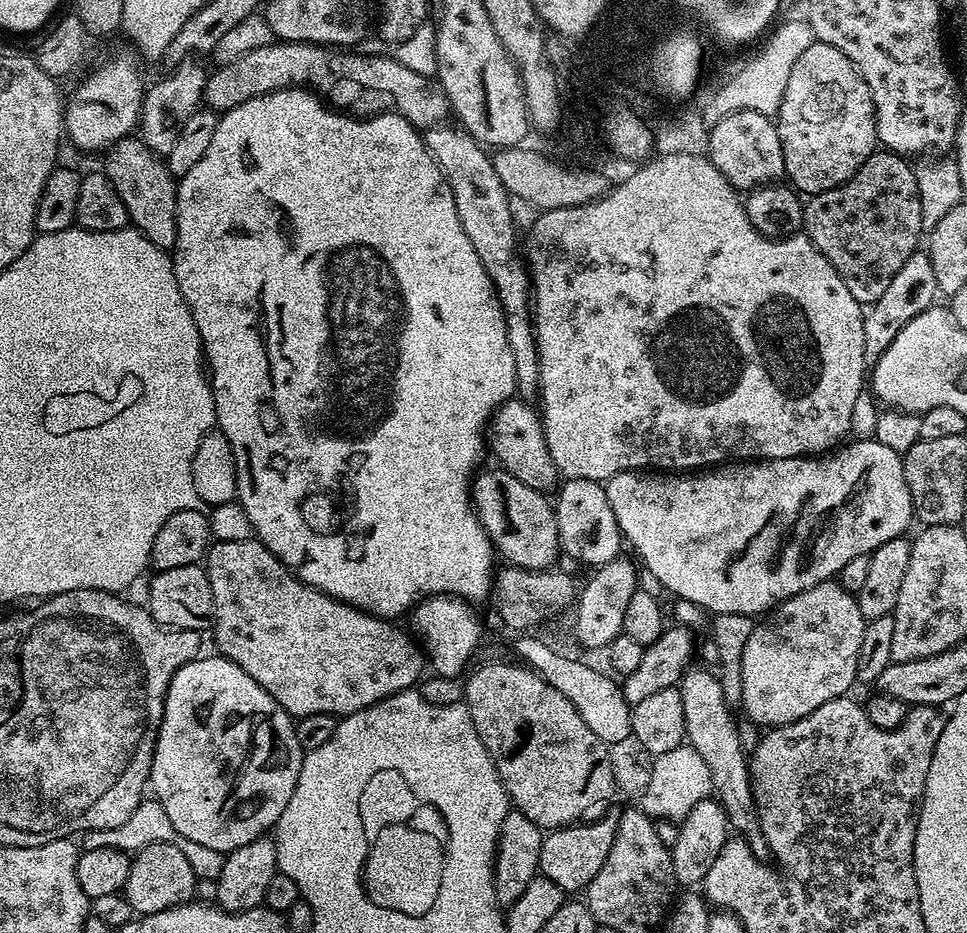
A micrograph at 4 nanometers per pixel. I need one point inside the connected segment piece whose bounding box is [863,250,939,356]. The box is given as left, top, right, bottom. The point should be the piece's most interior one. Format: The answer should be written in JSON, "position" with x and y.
{"position":[913,290]}

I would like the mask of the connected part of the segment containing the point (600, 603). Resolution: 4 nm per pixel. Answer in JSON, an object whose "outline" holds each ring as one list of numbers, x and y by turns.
{"outline":[[586,478,565,479,559,485,560,493,554,496,554,507,556,510,556,522,558,524,558,538,560,539,560,550,565,557,577,560,580,564,604,564,596,572,581,590,577,593,574,604,574,636,577,642,586,648,607,647,614,637,621,635,624,627,627,603,638,590,638,576,633,564,628,560,612,560,622,548,622,537,620,527,614,518,614,512,610,510,610,504,606,498,604,484,598,480,587,480]]}

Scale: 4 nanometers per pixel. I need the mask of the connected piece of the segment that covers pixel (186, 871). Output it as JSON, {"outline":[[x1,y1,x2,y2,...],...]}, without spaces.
{"outline":[[158,842,142,849,131,857,130,874,124,883,123,896,127,898,133,913,141,916,158,914,162,910,170,910,179,904,189,903,196,892,198,877,186,862,186,854,178,850,176,844]]}

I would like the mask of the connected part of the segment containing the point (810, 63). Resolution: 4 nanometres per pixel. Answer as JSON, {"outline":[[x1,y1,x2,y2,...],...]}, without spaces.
{"outline":[[813,42,799,56,798,62,794,62,794,70,790,70,790,79,786,81,786,90,782,94,782,106,780,107,778,119,776,120,776,129,782,142,784,176,786,177,787,183,805,197,816,196,819,192,825,192,826,190,834,190,834,186,842,186,842,182,846,182,852,177,872,157,873,152,877,151,878,148,878,141,876,139,876,107,872,101,870,86,866,86,862,74,858,74,854,62,850,62,850,58,846,58,846,54,842,54,842,50,834,50,834,46,819,42]]}

